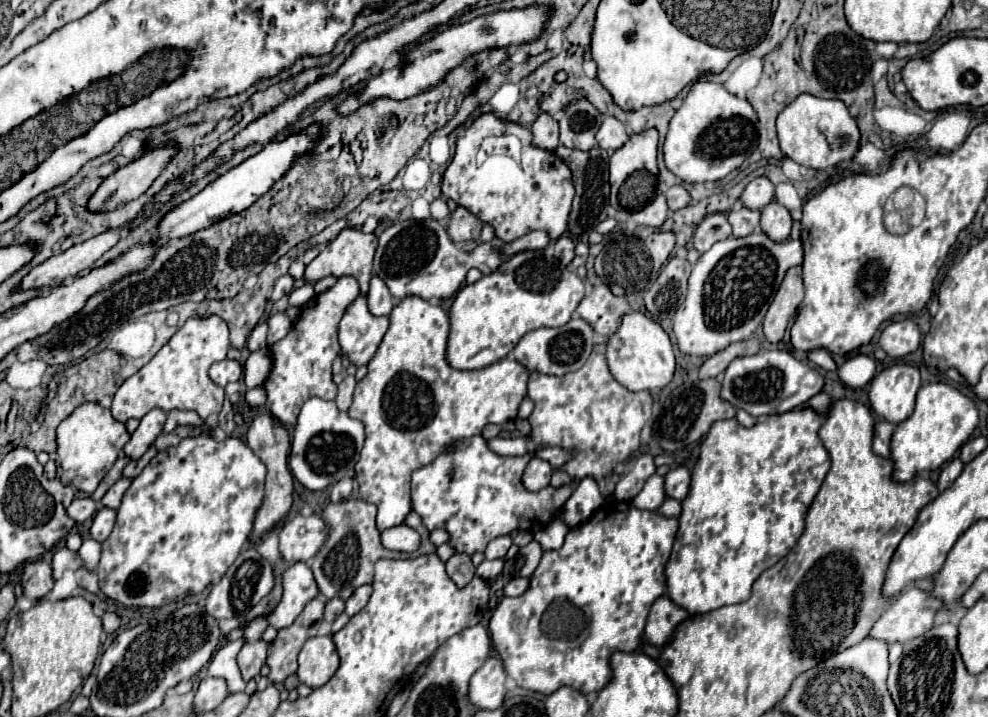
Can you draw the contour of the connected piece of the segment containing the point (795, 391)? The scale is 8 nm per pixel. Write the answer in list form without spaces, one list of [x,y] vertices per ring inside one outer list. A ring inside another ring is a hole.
[[[761,351],[757,355],[735,359],[723,377],[721,383],[721,399],[731,403],[735,409],[743,409],[753,417],[769,417],[777,413],[787,413],[803,403],[807,403],[813,395],[823,391],[823,375],[797,361],[787,351]]]

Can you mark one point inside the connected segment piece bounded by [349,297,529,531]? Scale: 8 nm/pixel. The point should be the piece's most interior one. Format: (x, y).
(414, 404)

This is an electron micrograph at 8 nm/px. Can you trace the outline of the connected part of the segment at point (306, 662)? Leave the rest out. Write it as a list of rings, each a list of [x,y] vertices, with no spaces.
[[[329,635],[325,637],[311,637],[301,653],[299,653],[299,671],[297,677],[301,683],[317,689],[325,685],[339,667],[339,655],[335,643]]]

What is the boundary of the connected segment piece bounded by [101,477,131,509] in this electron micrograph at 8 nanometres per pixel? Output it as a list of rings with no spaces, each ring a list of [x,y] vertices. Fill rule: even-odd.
[[[121,477],[121,479],[105,493],[105,497],[101,499],[101,505],[103,505],[103,507],[109,507],[109,509],[117,509],[117,507],[121,505],[121,497],[123,497],[123,493],[127,491],[129,485],[131,485],[131,481],[125,479],[125,477]]]

